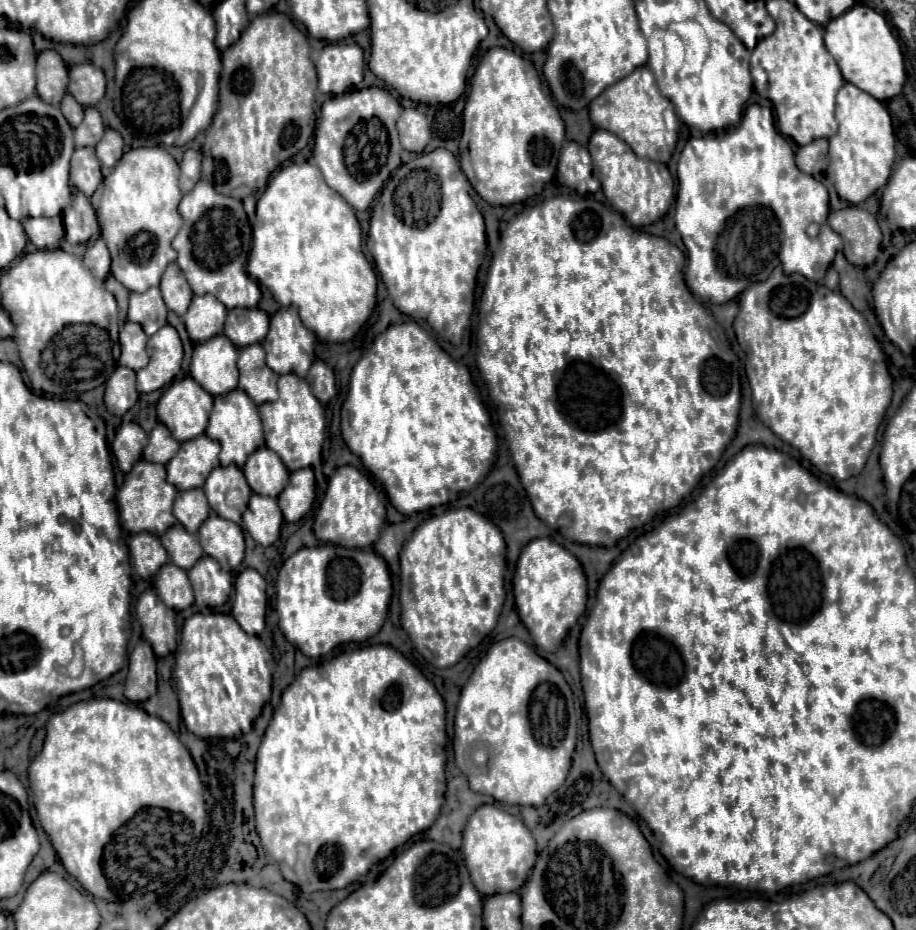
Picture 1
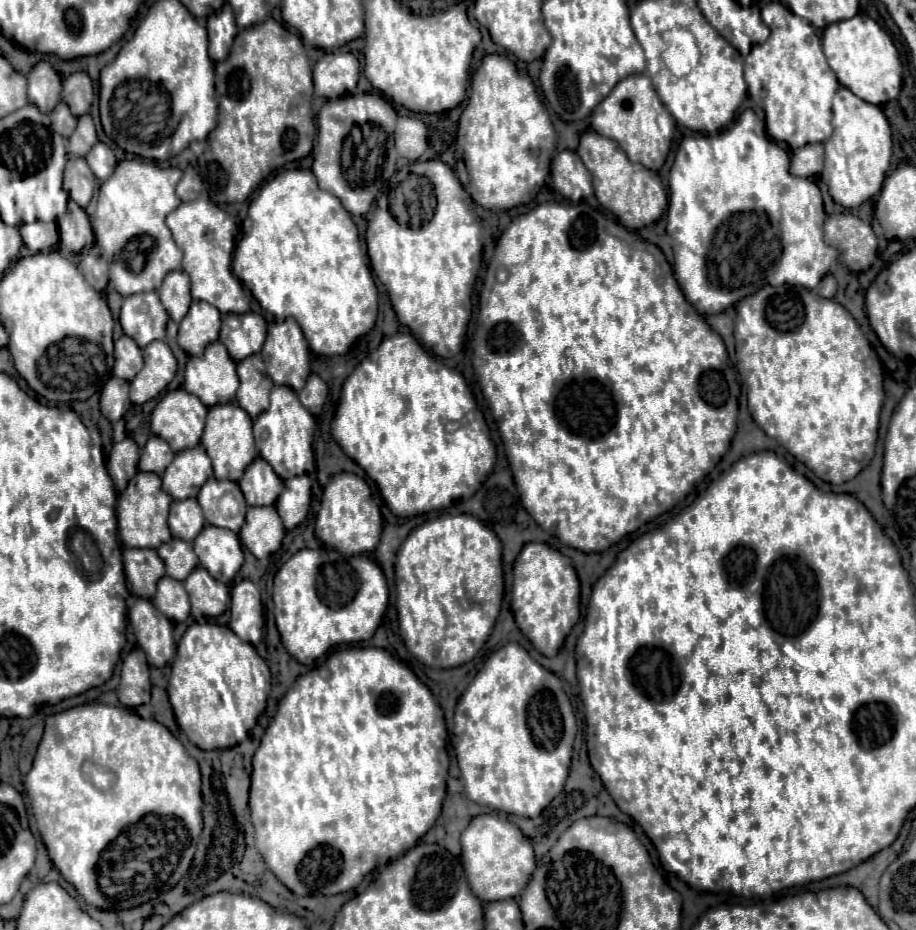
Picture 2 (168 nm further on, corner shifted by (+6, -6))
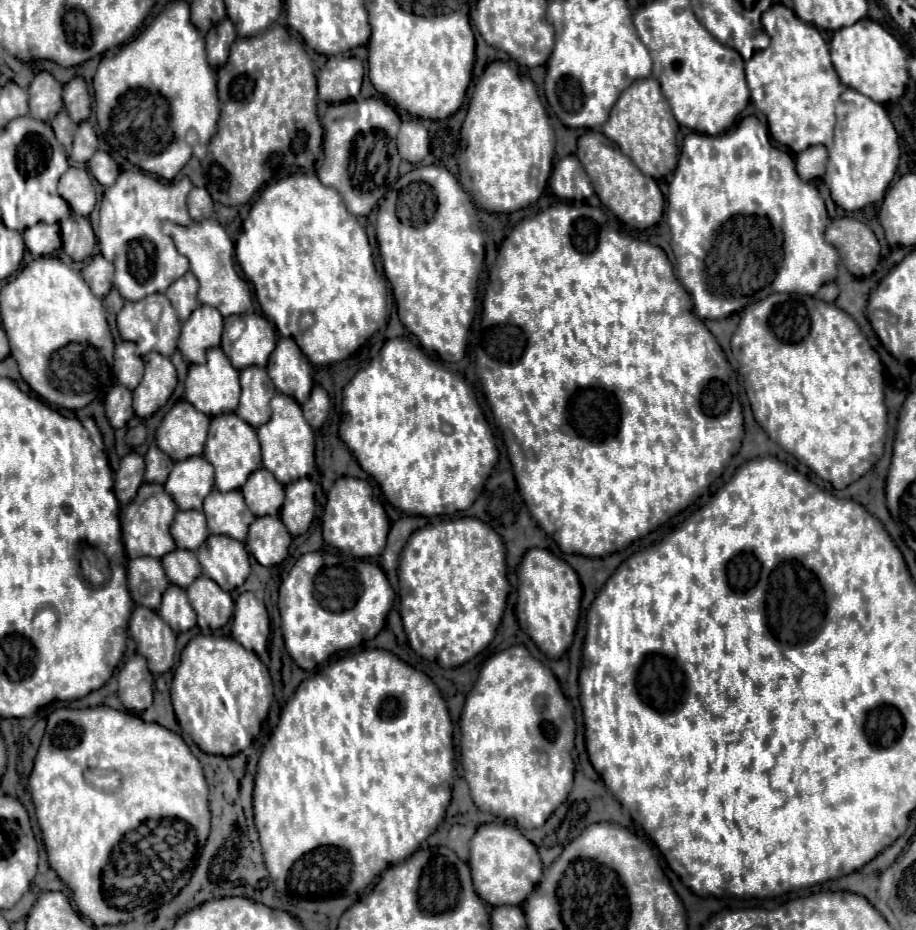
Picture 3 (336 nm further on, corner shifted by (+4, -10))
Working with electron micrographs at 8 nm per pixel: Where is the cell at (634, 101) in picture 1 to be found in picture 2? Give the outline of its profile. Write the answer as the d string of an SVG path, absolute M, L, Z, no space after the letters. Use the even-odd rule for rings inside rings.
M632 74L618 82L618 86L598 104L590 116L590 126L598 134L616 140L632 162L638 162L654 172L658 172L666 160L670 150L670 134L674 130L672 118L660 102L650 76L646 74Z

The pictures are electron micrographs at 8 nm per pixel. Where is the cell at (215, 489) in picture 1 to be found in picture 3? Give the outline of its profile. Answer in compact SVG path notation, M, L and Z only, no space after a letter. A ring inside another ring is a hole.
M216 488L204 500L204 514L212 534L228 534L240 542L246 538L248 526L256 518L248 510L240 490L224 494Z

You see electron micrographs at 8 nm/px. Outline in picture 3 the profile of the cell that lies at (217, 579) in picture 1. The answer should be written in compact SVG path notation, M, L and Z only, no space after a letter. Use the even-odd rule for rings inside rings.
M198 576L188 590L188 600L196 610L197 626L201 633L208 634L226 624L234 610L234 600L228 592L224 592L212 578Z

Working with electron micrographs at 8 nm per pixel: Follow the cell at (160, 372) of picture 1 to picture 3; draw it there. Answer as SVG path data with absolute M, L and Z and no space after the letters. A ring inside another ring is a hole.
M150 352L144 356L144 378L134 390L134 410L140 418L152 416L162 408L176 388L176 368L168 356Z

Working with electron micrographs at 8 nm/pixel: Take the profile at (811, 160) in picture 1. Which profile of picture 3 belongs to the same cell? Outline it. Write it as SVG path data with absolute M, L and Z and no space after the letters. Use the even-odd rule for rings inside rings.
M810 146L808 150L796 154L796 172L802 180L822 178L826 172L828 154L824 146Z

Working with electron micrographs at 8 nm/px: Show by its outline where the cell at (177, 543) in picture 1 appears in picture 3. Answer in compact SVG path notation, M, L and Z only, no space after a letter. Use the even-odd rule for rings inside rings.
M172 550L162 558L162 566L172 584L188 588L202 572L200 562L192 550Z

